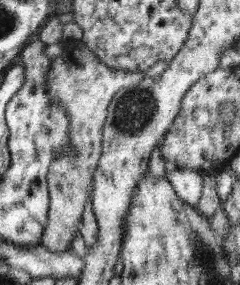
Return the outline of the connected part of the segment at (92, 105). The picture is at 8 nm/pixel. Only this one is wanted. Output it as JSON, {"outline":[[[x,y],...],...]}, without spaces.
{"outline":[[[82,40],[63,41],[61,57],[50,61],[51,67],[47,73],[49,96],[53,96],[53,100],[59,100],[59,106],[69,114],[71,151],[57,155],[47,171],[49,213],[41,243],[52,253],[67,253],[73,237],[79,233],[85,203],[93,197],[93,174],[101,158],[103,124],[107,118],[109,102],[125,86],[138,84],[147,76],[142,72],[116,70],[105,65]]]}

